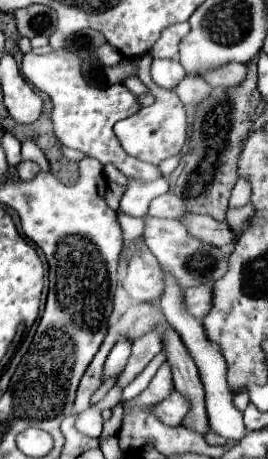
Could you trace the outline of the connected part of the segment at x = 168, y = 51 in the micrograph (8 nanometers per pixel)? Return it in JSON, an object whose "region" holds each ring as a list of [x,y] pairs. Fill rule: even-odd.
{"region":[[[181,22],[163,30],[161,38],[155,42],[155,48],[149,52],[153,58],[177,58],[181,36],[189,32],[189,24]]]}

